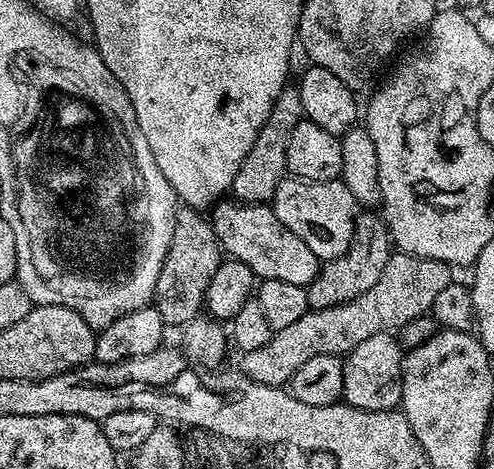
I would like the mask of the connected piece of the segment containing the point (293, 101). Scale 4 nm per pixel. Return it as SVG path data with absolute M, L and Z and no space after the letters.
M285 88L274 100L274 108L270 108L270 116L266 116L266 124L258 132L258 140L254 140L254 148L246 152L246 160L242 160L242 168L238 168L238 176L234 176L231 197L240 204L268 204L276 195L278 184L285 177L286 148L290 144L290 132L305 121L302 108L302 96L299 89Z

